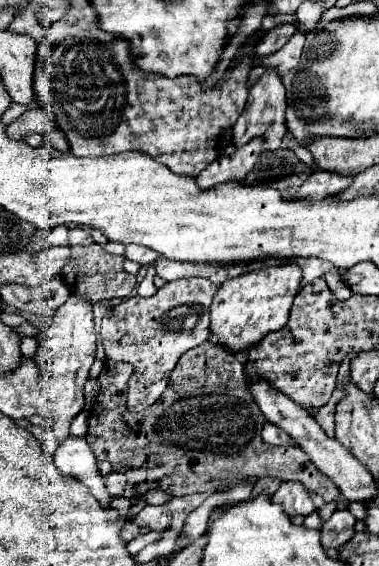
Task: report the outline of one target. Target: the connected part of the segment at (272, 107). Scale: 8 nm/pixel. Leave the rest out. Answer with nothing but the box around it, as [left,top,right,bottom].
[233,69,287,151]

